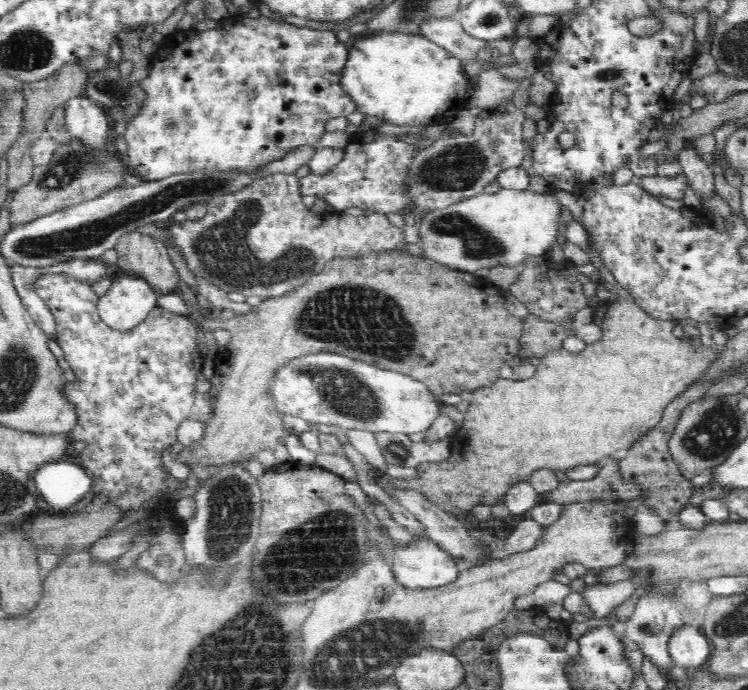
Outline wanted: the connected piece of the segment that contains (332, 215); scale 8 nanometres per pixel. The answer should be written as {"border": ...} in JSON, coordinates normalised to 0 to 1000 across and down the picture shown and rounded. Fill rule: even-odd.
{"border":[[[374,249],[361,252],[361,255],[337,262],[321,275],[298,281],[297,284],[289,286],[286,290],[278,291],[275,294],[277,309],[267,319],[249,319],[245,320],[243,325],[237,325],[231,320],[227,328],[225,328],[223,333],[226,335],[227,345],[233,349],[231,357],[241,359],[241,368],[249,378],[251,391],[254,391],[261,401],[285,412],[291,416],[291,419],[299,420],[303,426],[316,423],[325,426],[329,432],[348,430],[353,435],[382,428],[385,423],[405,414],[405,412],[409,412],[418,400],[428,397],[437,381],[452,372],[469,372],[476,375],[492,368],[508,368],[508,365],[529,364],[545,367],[543,359],[544,352],[539,345],[537,330],[529,330],[529,328],[524,326],[521,320],[519,320],[516,310],[497,309],[493,310],[493,313],[471,313],[464,312],[460,307],[451,309],[449,306],[421,310],[404,294],[404,280],[401,275],[400,259],[394,252],[380,252]]]}

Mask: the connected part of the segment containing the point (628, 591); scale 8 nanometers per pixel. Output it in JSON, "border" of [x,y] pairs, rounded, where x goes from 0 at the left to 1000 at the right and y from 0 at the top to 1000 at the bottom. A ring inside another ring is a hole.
{"border":[[[860,828],[841,841],[829,841],[811,848],[797,843],[794,848],[783,848],[775,857],[775,862],[781,865],[781,872],[791,890],[790,894],[802,899],[802,896],[813,893],[818,881],[824,881],[840,870],[848,861],[848,855],[857,849],[866,836],[868,830]]]}

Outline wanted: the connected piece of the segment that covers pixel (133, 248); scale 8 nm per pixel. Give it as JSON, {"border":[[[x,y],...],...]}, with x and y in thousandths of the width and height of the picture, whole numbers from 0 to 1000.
{"border":[[[178,335],[166,339],[160,345],[160,349],[155,354],[154,362],[158,370],[158,383],[154,387],[156,394],[191,403],[201,412],[201,416],[203,416],[206,422],[215,428],[239,422],[238,409],[241,409],[241,401],[238,400],[235,388],[230,384],[225,362],[218,351],[211,351],[211,348],[198,339],[186,339]]]}

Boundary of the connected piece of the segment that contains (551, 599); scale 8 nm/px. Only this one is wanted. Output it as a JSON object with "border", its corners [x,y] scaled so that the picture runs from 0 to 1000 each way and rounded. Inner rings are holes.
{"border":[[[738,839],[721,846],[711,861],[693,864],[687,870],[686,881],[703,884],[717,878],[725,880],[727,875],[750,875],[751,870],[762,859],[762,848],[751,846]]]}

